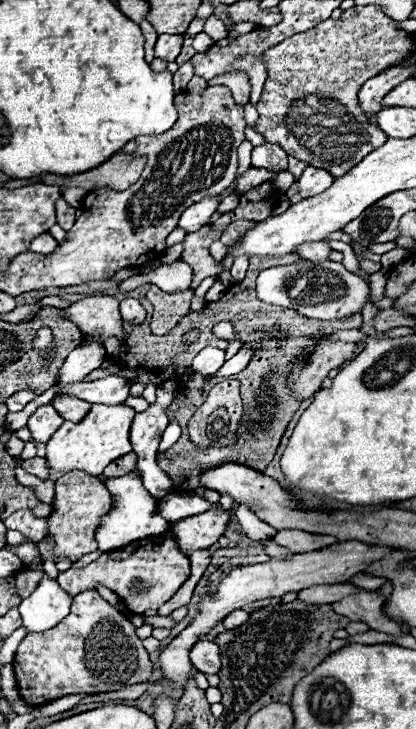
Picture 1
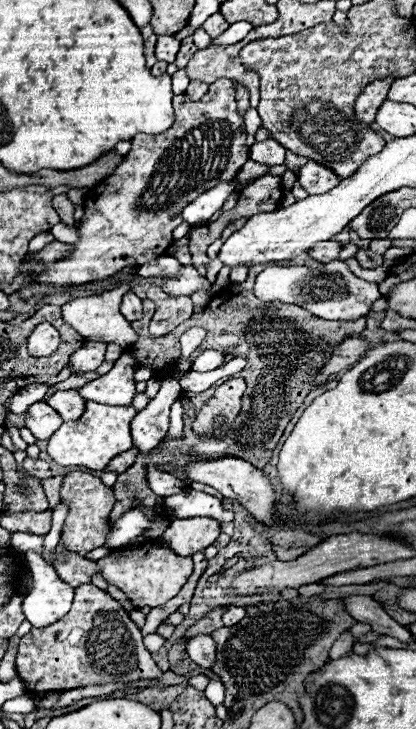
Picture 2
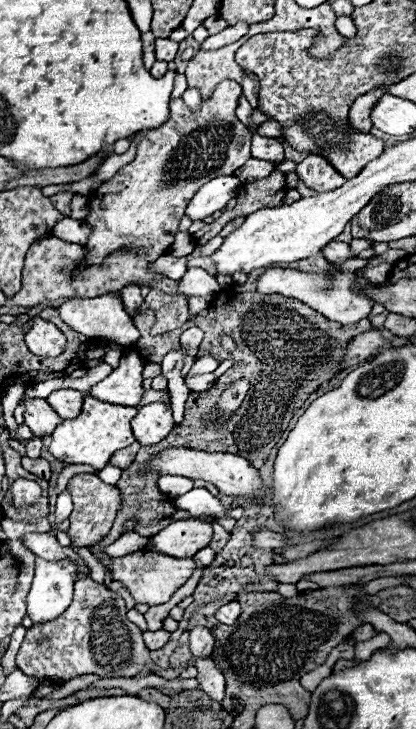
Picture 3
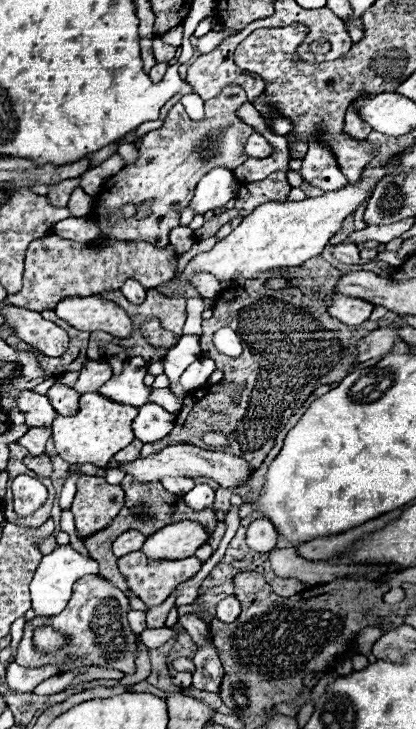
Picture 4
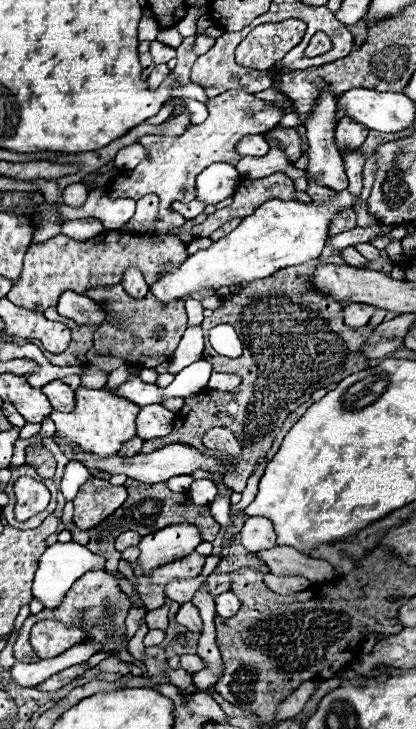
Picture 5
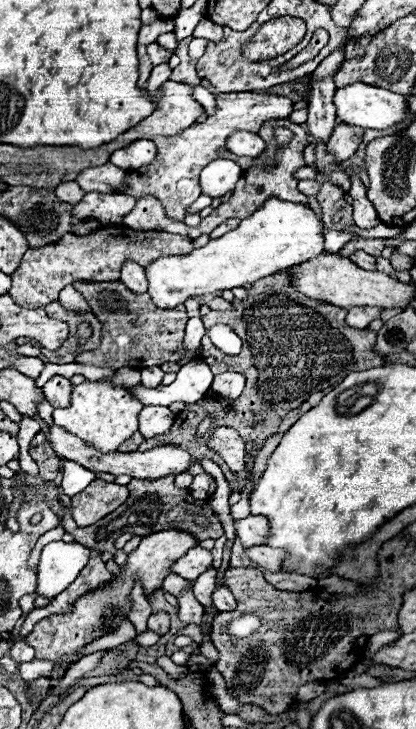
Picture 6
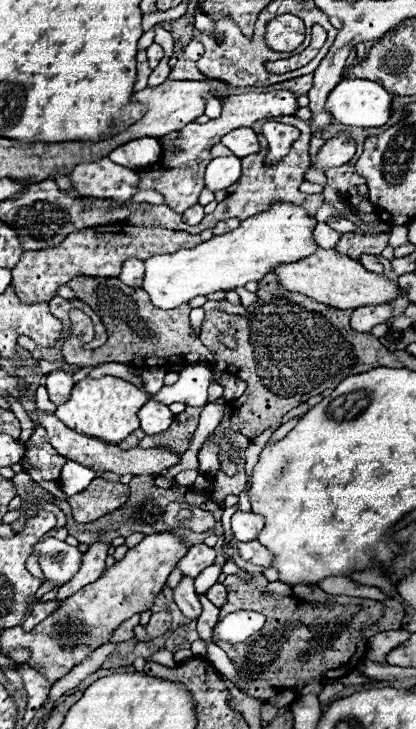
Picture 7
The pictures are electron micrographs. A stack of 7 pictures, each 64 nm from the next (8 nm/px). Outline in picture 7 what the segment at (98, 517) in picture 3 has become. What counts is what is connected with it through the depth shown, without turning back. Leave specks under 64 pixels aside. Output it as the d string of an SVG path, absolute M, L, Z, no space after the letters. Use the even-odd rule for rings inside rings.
M94 478L86 490L68 498L74 520L82 524L98 520L108 512L114 512L126 500L128 500L128 486L104 478Z

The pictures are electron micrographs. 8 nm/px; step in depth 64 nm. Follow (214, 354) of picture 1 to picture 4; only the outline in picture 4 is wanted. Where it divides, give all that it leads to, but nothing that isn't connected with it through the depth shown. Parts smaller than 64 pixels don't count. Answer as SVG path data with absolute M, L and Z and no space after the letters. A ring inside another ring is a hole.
M208 358L196 360L194 364L190 364L190 366L184 370L184 374L180 376L178 384L184 388L186 394L190 394L192 390L202 388L202 386L208 382L210 374L212 374L214 370L216 370L216 366L214 366L212 360L208 360Z

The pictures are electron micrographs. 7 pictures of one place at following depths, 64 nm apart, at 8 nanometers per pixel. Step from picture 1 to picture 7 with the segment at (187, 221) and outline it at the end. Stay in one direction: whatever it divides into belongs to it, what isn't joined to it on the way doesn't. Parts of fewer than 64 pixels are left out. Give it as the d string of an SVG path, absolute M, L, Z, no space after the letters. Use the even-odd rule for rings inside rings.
M220 156L214 158L208 168L206 168L206 186L216 192L216 190L224 190L230 184L234 184L240 178L240 158L238 156Z

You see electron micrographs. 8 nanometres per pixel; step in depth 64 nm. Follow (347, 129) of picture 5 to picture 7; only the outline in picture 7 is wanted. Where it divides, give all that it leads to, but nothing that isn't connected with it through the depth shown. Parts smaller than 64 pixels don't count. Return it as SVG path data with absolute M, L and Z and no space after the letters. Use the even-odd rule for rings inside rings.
M334 136L326 140L326 144L316 152L312 158L312 168L326 172L328 168L342 166L350 162L350 158L356 152L356 142L350 136Z

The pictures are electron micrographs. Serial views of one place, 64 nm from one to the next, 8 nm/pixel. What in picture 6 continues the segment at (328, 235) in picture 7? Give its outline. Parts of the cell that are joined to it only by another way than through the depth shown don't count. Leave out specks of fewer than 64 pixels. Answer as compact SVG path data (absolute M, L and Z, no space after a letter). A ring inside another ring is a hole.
M322 228L322 236L324 236L324 250L326 252L338 252L338 246L344 244L344 240L350 240L354 234L350 232L338 232L338 230L328 230Z

